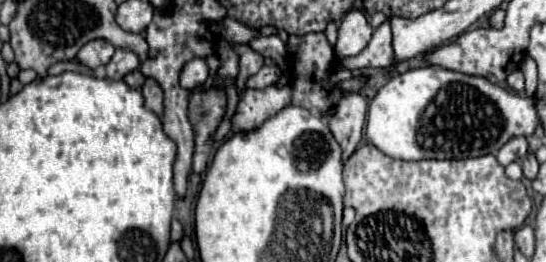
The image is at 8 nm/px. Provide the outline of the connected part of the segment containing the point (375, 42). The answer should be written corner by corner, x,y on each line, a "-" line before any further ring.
384,22
378,30
374,30
374,36
370,44
354,58
342,58
340,64
348,70
358,68
388,68
394,64
394,52
392,52
392,30
390,22

